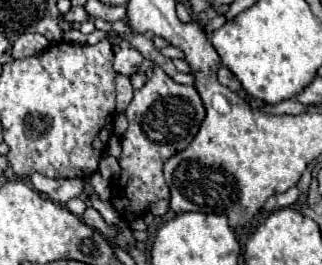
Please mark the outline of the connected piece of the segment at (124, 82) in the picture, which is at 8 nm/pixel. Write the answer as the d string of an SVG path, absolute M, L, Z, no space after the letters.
M118 74L118 78L116 78L116 98L118 98L118 112L124 112L126 110L126 106L130 104L130 100L132 100L132 84L130 84L130 78L128 76L122 76L122 74Z

